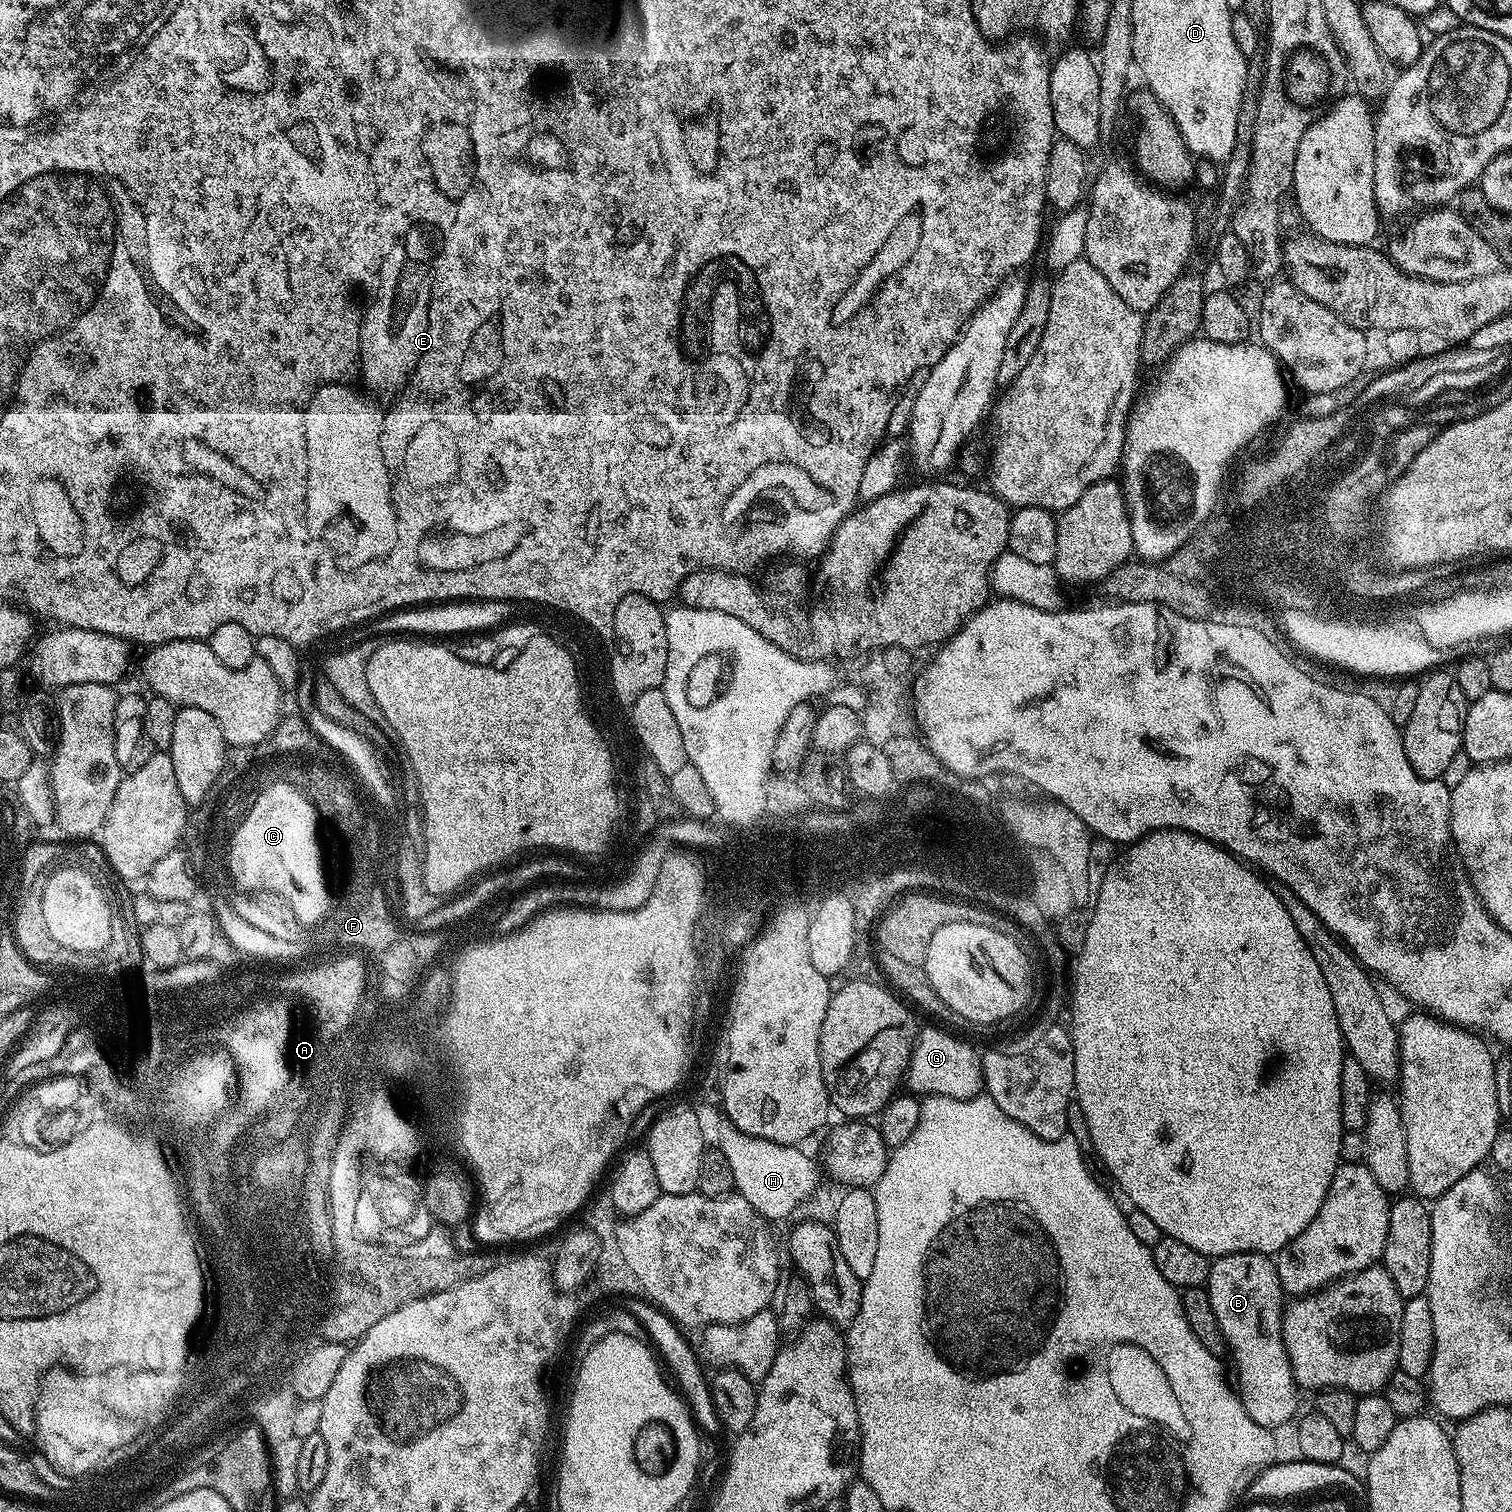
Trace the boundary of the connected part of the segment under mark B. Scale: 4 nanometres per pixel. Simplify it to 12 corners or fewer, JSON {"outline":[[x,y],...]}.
{"outline":[[1262,1252],[1217,1256],[1206,1287],[1258,1426],[1297,1415],[1286,1293]]}

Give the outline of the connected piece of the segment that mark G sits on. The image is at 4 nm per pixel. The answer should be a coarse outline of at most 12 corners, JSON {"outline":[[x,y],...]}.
{"outline":[[921,1027],[906,1073],[920,1098],[984,1092],[981,1053]]}

